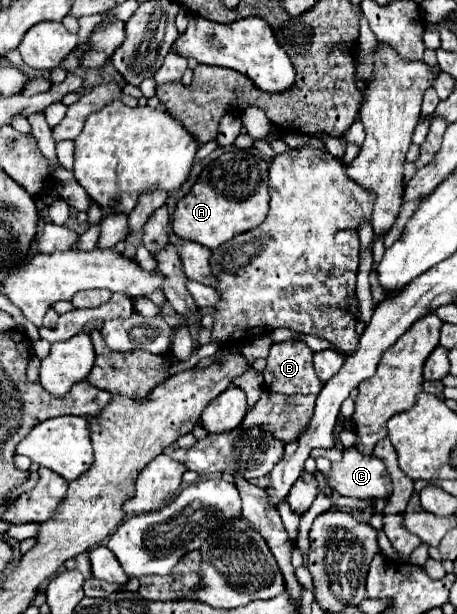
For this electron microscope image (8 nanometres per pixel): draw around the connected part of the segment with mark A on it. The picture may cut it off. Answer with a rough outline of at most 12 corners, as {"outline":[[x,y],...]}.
{"outline":[[224,152],[172,230],[214,250],[262,224],[268,162]]}

